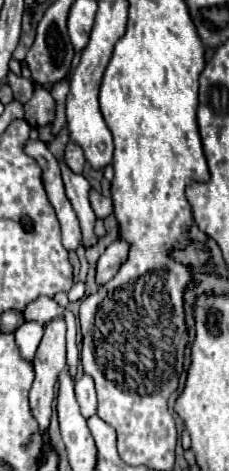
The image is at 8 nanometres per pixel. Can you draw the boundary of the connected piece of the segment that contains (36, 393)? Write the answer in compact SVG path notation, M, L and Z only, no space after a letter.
M53 318L49 324L45 324L45 334L41 346L37 348L33 366L35 366L35 382L29 392L29 404L43 434L49 428L49 420L51 420L57 374L67 366L63 318Z

